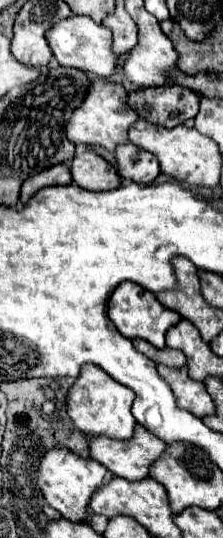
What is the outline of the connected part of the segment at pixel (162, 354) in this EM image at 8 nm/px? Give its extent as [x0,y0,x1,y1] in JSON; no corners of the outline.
[132,338,186,368]

